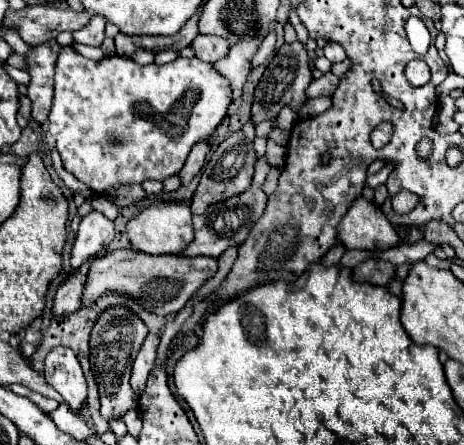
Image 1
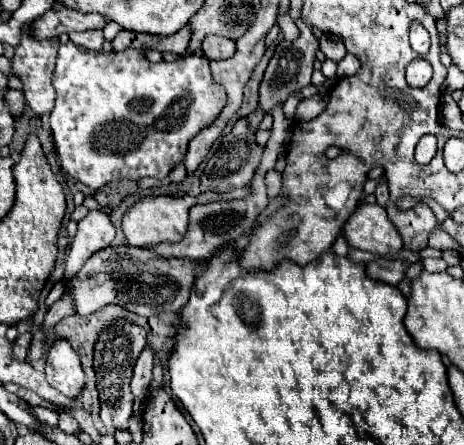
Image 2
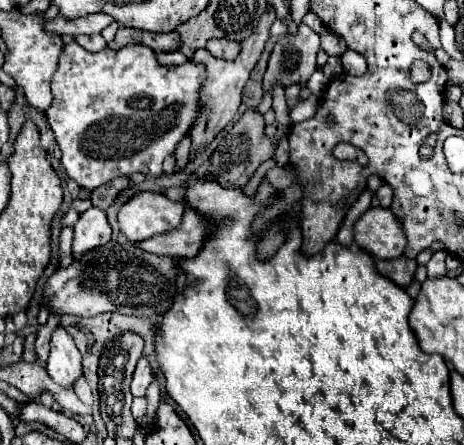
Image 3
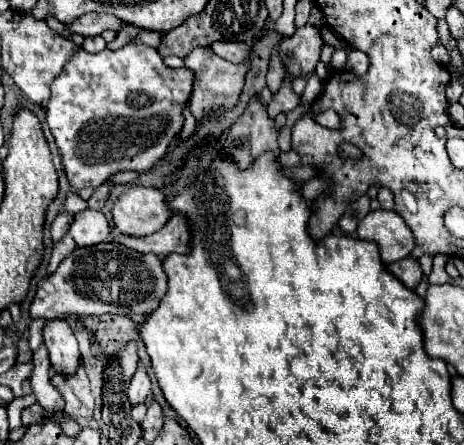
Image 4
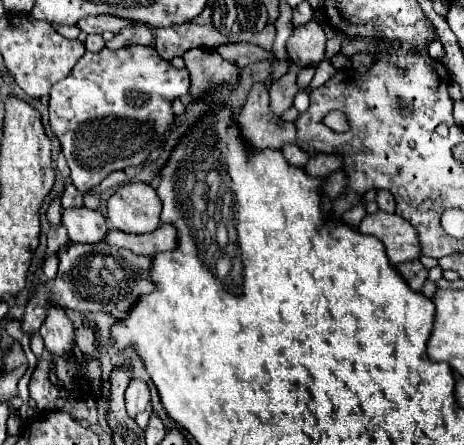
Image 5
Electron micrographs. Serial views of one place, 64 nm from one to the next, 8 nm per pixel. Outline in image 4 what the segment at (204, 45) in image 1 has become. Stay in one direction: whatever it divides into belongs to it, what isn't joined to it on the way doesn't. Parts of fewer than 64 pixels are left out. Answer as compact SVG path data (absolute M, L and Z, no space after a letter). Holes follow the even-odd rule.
M214 42L210 48L220 58L230 60L230 62L240 62L250 56L250 46L246 46L244 42Z

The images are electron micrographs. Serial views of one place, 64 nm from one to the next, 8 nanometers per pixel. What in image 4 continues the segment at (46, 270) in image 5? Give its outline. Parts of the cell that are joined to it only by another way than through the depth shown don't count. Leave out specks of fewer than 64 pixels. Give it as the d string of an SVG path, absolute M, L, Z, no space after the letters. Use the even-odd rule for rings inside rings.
M66 233L63 238L54 245L50 262L47 267L48 275L54 273L59 263L69 256L76 248L76 243L69 233Z

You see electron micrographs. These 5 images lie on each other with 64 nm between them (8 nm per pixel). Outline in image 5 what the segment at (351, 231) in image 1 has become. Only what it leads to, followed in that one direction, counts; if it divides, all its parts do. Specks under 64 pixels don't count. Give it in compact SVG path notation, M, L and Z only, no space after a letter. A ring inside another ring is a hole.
M378 210L376 214L368 214L358 228L360 234L376 236L384 248L386 256L392 264L402 264L420 256L418 234L412 224L398 214L388 214Z

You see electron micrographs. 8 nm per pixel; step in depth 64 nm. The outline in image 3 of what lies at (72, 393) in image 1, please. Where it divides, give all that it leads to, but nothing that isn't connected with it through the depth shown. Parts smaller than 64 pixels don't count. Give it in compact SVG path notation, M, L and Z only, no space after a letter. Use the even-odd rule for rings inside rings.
M56 328L50 342L50 358L46 364L50 378L62 388L72 388L74 382L82 376L82 356L68 332Z

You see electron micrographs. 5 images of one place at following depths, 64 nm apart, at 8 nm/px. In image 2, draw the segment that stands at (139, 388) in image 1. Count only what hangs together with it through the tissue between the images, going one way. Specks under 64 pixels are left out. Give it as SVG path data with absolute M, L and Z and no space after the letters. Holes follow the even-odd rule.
M146 346L136 360L132 376L132 392L136 398L144 398L148 394L148 384L152 380L152 366L154 366L154 350Z

